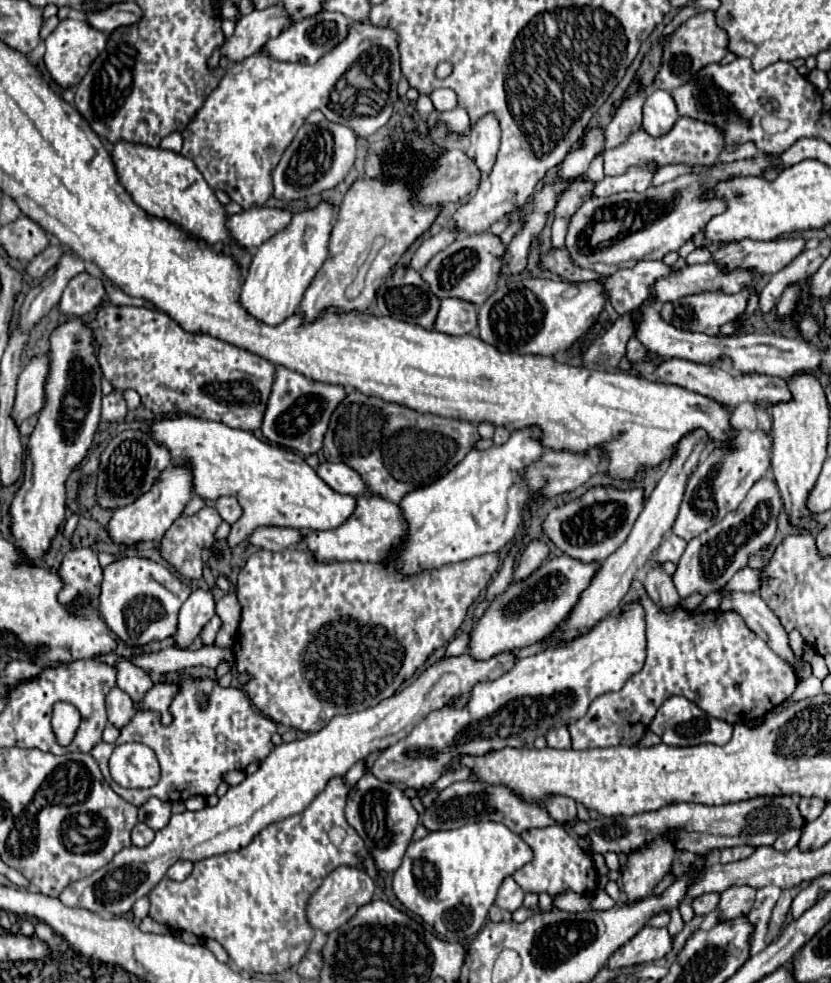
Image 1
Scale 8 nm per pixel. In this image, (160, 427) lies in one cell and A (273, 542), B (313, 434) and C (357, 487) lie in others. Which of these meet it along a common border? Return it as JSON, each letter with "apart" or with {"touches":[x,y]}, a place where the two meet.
{"A":{"touches":[274,526]},"B":{"touches":[286,448]},"C":{"touches":[331,486]}}

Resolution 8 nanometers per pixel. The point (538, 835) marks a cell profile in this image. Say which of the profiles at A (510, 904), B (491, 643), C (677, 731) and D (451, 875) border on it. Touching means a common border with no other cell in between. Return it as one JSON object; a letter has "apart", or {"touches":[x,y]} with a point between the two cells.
{"A":{"touches":[518,884]},"B":"apart","C":"apart","D":{"touches":[531,850]}}

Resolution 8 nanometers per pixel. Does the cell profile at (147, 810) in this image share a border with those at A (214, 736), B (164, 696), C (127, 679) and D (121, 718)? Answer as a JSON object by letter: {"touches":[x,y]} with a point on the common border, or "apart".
{"A":{"touches":[157,798]},"B":"apart","C":"apart","D":"apart"}

